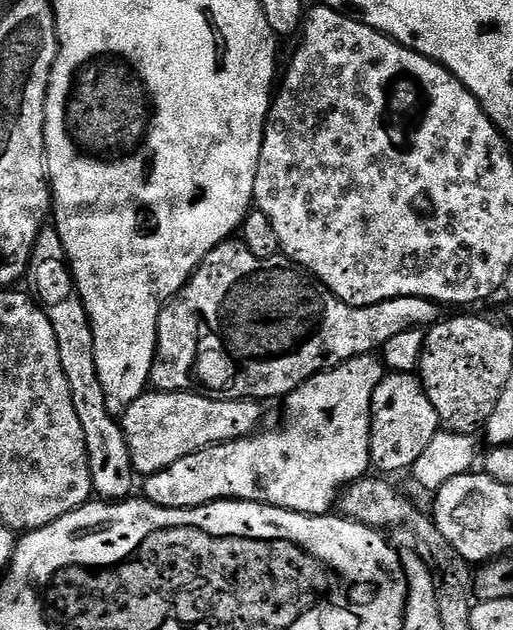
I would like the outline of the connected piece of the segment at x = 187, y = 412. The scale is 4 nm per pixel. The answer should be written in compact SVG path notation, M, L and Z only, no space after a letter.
M146 391L120 414L121 430L133 456L134 470L142 478L155 475L195 451L203 451L225 441L237 441L258 432L262 402L219 399L200 393Z

